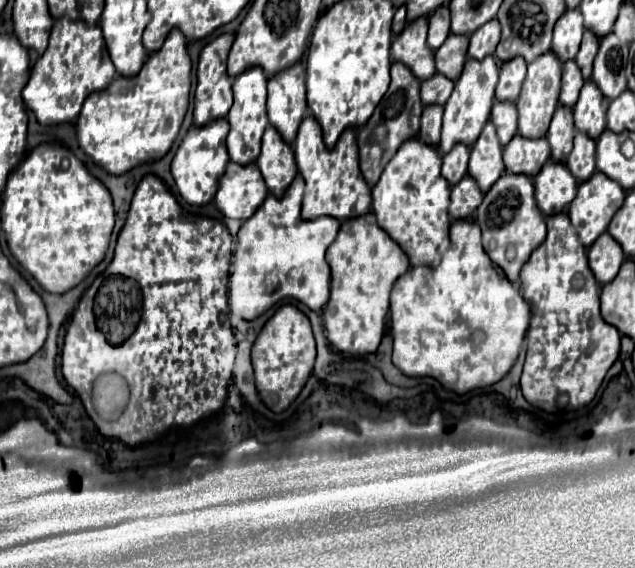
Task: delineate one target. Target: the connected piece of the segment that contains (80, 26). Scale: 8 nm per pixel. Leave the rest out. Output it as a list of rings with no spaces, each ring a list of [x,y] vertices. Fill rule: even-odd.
[[[63,16],[55,20],[49,36],[49,46],[31,68],[31,76],[23,88],[23,100],[27,108],[35,112],[39,124],[49,126],[69,122],[79,114],[83,100],[91,92],[105,90],[115,74],[117,70],[107,54],[101,28],[97,24],[89,26],[83,20],[71,20]]]

